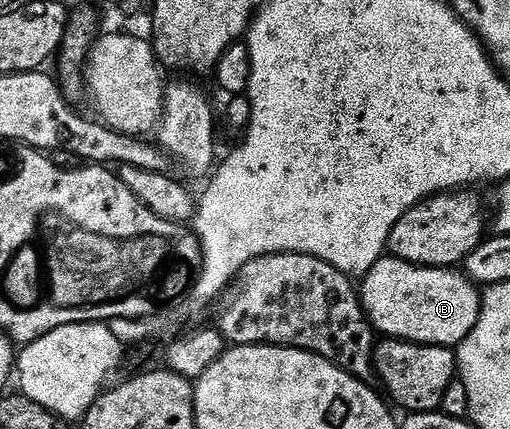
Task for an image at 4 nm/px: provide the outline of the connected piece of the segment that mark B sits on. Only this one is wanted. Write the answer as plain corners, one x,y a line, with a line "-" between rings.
383,256
361,279
361,307
371,327
380,335
400,342
418,342
421,346
457,347
476,324
482,307
479,287
471,282
465,273
454,268
440,266
416,266
403,258

